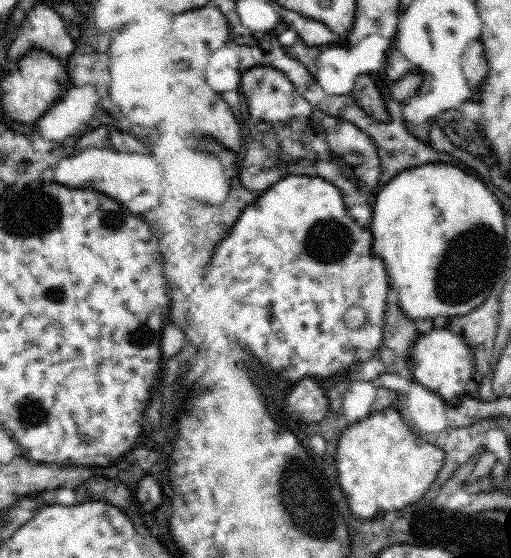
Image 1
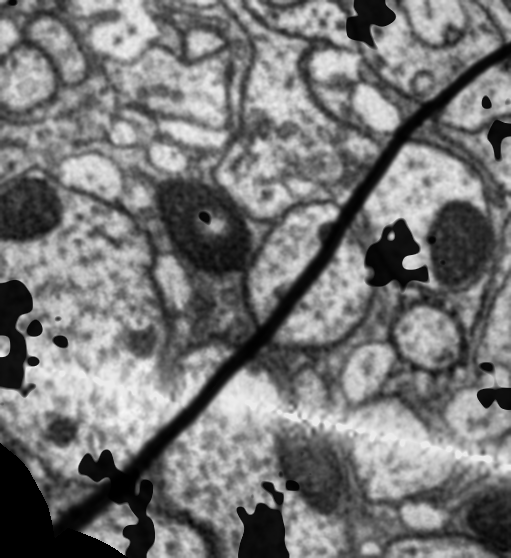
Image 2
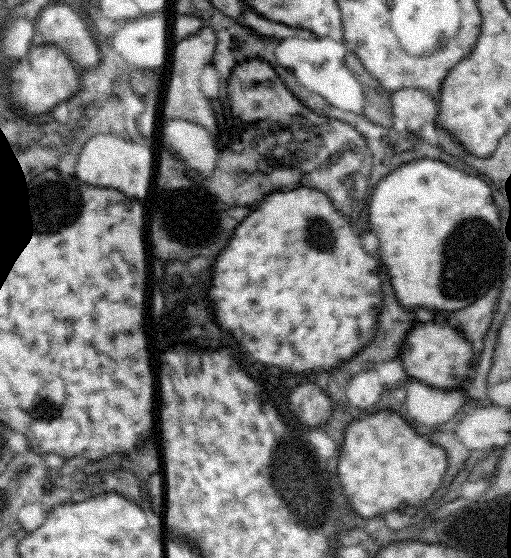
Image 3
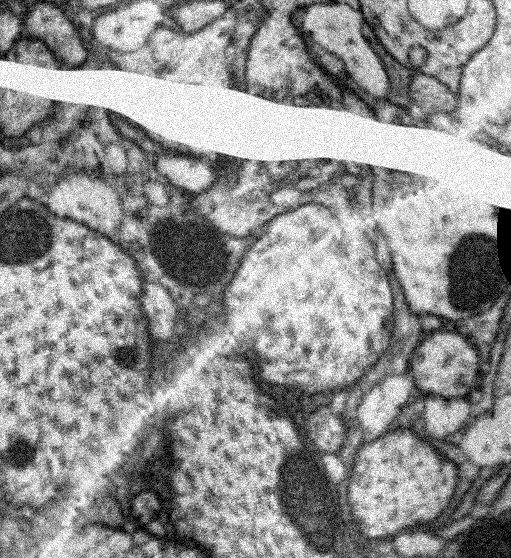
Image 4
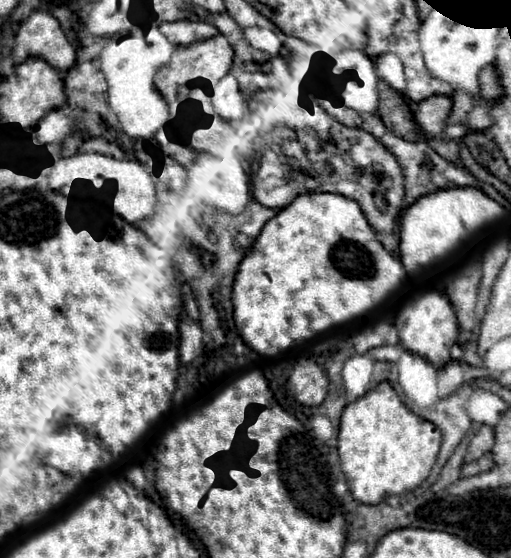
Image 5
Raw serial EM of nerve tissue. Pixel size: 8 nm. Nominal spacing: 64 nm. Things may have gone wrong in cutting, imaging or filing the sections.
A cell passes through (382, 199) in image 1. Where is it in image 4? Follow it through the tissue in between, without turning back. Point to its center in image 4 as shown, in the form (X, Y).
(446, 241)

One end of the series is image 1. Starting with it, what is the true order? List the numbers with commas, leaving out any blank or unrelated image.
1, 5, 3, 4, 2

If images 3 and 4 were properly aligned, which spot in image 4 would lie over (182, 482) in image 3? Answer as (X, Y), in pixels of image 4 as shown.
(196, 492)

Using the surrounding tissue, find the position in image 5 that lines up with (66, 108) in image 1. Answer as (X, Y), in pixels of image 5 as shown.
(64, 115)

